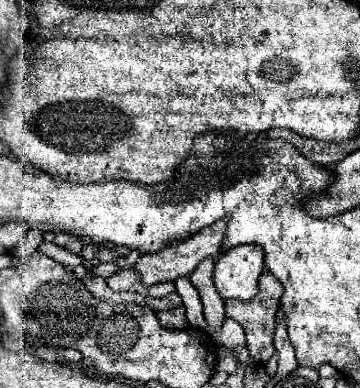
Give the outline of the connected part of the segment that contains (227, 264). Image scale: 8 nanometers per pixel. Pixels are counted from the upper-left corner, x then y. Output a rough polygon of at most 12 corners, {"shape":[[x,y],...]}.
{"shape":[[238,245],[214,267],[222,299],[252,301],[264,249]]}

